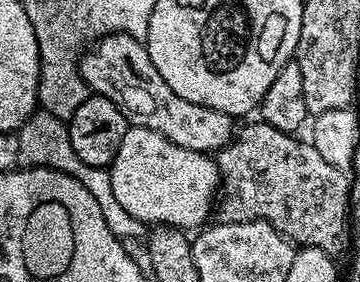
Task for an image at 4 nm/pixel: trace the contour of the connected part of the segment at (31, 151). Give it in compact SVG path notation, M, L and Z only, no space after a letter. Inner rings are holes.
M37 110L20 126L17 137L17 160L22 167L51 168L54 172L64 172L66 176L77 178L77 182L81 182L81 186L85 186L85 190L89 190L89 194L97 198L97 206L101 206L101 214L105 222L109 222L109 230L113 230L115 236L128 238L127 236L141 235L142 237L144 235L144 225L132 218L125 210L125 206L121 206L121 202L117 202L113 194L110 171L106 168L89 166L81 162L81 158L77 158L77 150L73 150L73 142L69 138L67 124L61 118Z

